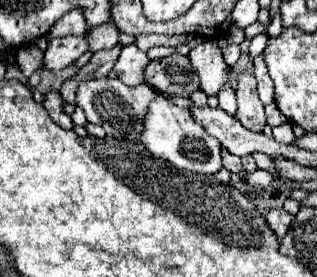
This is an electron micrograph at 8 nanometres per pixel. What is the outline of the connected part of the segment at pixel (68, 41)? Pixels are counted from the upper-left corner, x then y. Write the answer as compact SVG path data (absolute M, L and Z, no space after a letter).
M64 36L50 40L48 50L44 52L44 68L48 68L50 72L64 70L66 66L74 64L86 50L88 40L80 36Z

